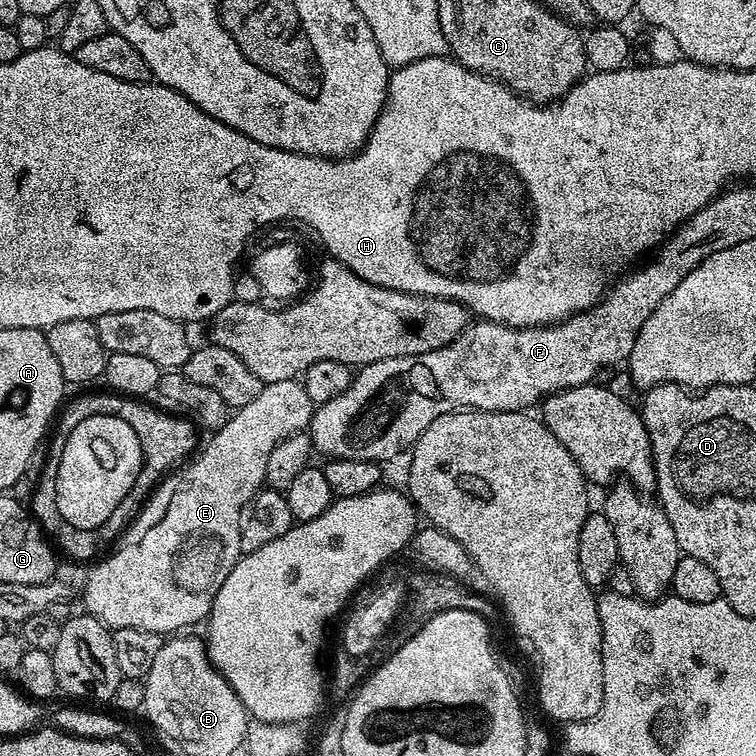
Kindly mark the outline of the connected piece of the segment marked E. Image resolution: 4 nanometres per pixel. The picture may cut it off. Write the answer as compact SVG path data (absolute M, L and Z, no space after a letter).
M299 379L264 384L254 402L246 402L246 406L235 409L226 426L207 437L205 448L203 445L187 463L161 479L136 519L120 537L119 547L109 551L95 565L97 568L84 584L87 615L98 618L110 630L133 628L161 634L176 634L191 629L188 627L199 620L200 623L207 621L214 598L218 590L222 590L222 582L226 582L226 574L234 570L242 555L242 509L251 504L253 496L265 487L266 458L270 458L270 450L295 432L305 431L311 425L313 411L314 402Z

